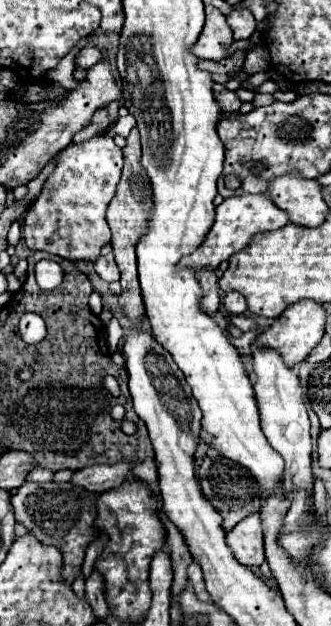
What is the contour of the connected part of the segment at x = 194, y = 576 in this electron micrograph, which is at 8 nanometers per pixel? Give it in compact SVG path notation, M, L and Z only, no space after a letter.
M192 561L192 565L188 567L188 581L194 585L194 591L198 595L200 601L212 601L212 597L208 595L206 587L204 587L204 577L202 577L202 569L198 567L198 563Z

